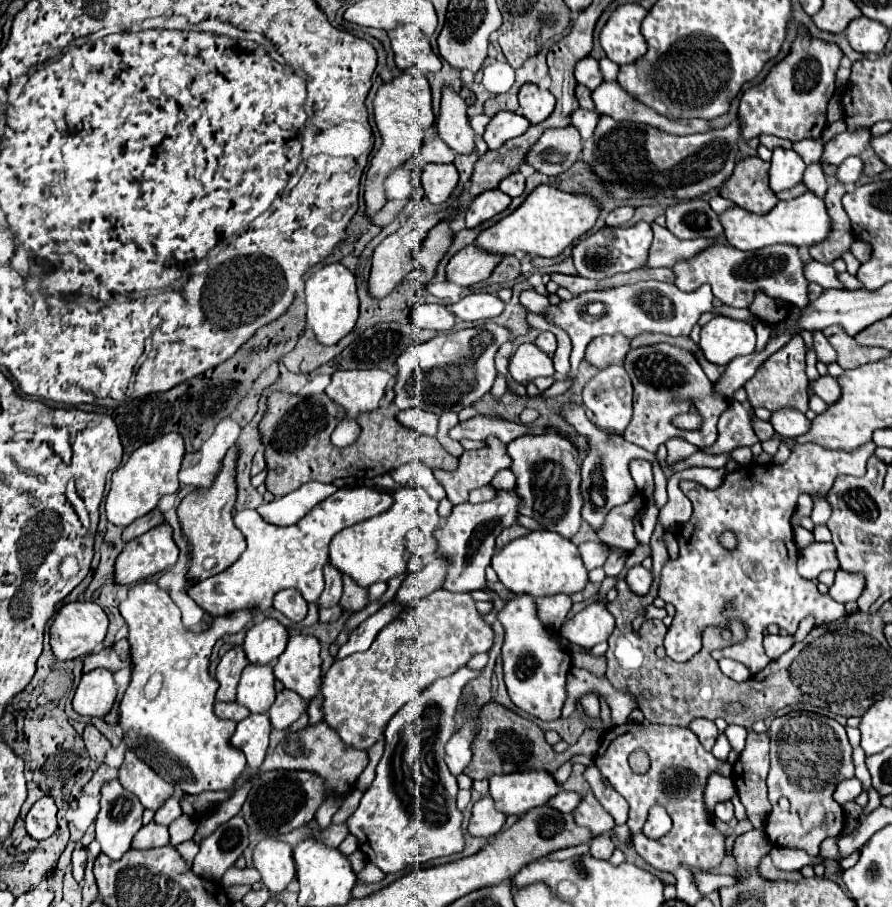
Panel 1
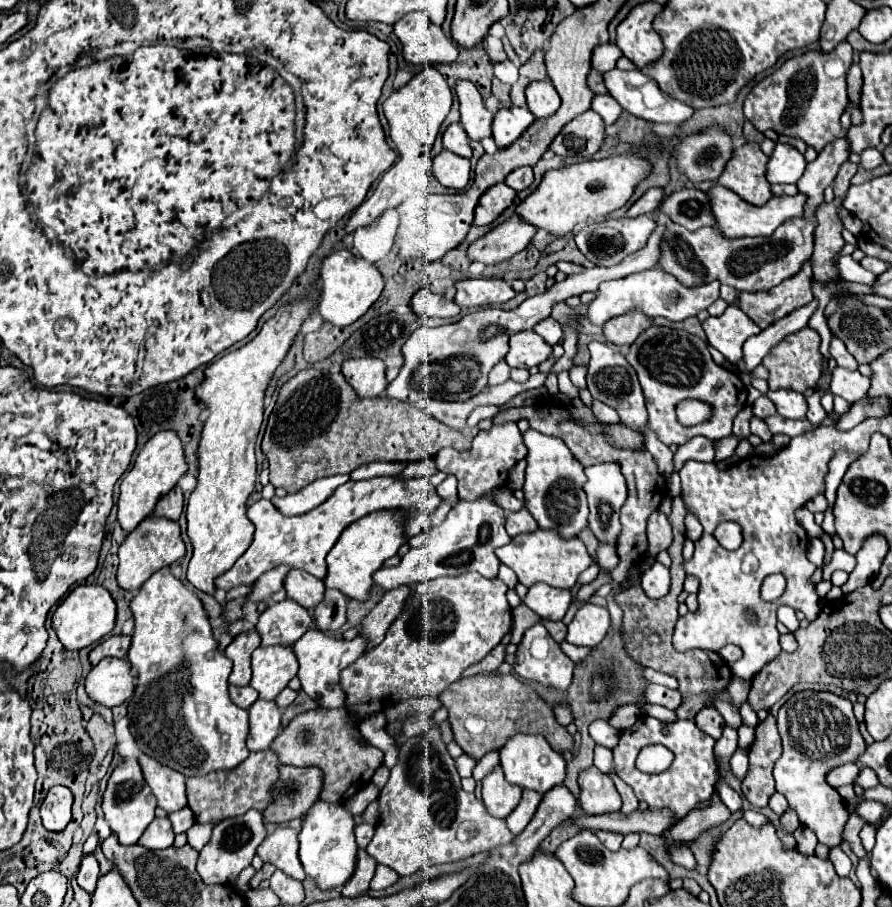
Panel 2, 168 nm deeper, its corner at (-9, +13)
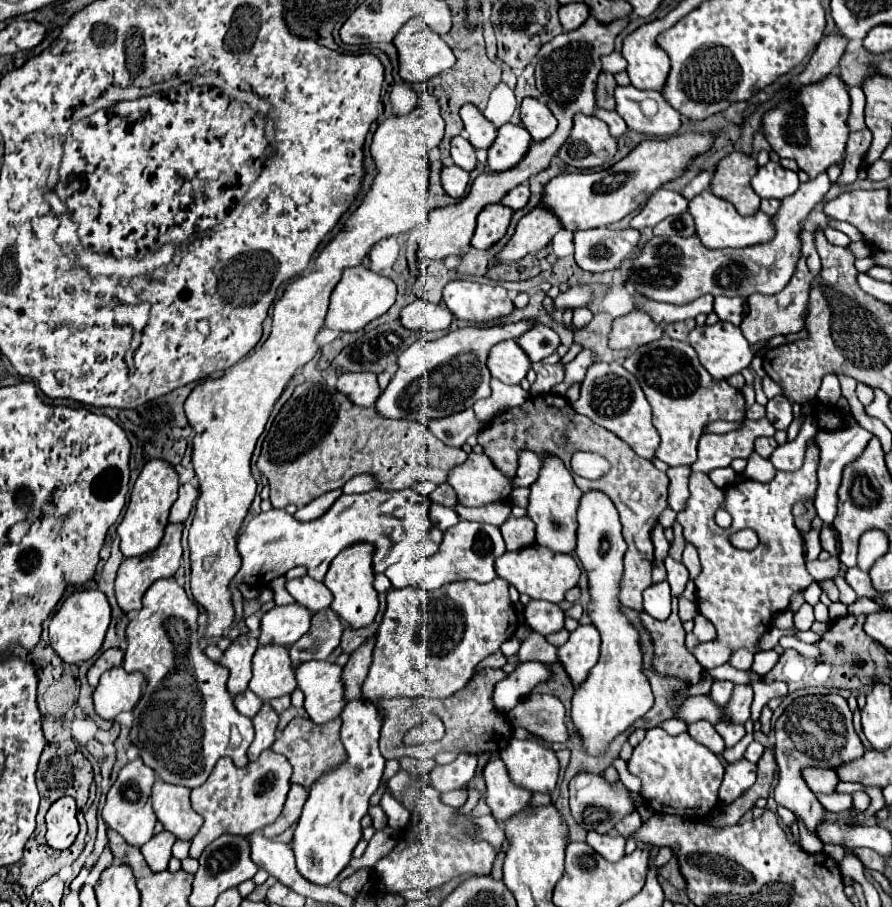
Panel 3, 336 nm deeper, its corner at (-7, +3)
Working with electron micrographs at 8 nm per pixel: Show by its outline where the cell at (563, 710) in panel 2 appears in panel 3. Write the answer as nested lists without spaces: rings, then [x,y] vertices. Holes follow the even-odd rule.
[[[529,694],[509,714],[513,726],[521,726],[547,742],[567,742],[565,706],[551,694]]]

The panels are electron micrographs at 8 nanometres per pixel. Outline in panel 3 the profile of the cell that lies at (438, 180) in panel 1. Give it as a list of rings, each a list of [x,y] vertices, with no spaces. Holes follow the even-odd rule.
[[[447,166],[441,170],[441,186],[449,196],[461,198],[467,190],[467,184],[469,184],[469,172],[465,172],[463,168]]]

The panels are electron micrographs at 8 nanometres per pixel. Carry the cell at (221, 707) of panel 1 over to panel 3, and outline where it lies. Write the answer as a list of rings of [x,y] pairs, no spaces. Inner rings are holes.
[[[245,690],[245,692],[237,694],[237,696],[233,698],[233,702],[235,702],[235,708],[237,708],[243,716],[249,716],[249,718],[253,718],[253,716],[259,712],[259,708],[263,706],[263,702],[261,702],[251,690]]]

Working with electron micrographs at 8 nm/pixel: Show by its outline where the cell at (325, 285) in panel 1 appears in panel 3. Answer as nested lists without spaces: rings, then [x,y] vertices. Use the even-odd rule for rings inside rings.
[[[361,264],[353,268],[345,268],[339,284],[335,286],[331,294],[331,304],[329,304],[329,312],[325,318],[325,326],[331,330],[339,330],[339,332],[357,332],[365,328],[371,320],[383,316],[393,306],[395,294],[397,294],[397,288],[393,280],[383,278]]]

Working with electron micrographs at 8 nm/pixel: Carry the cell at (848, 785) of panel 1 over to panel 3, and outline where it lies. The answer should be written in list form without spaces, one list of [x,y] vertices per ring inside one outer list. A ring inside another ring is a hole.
[[[803,770],[807,786],[815,794],[833,794],[837,784],[841,782],[835,770]]]

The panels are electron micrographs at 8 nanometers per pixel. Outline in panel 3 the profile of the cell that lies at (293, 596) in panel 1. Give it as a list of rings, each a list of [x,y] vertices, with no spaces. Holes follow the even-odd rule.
[[[309,576],[287,580],[285,588],[295,598],[295,602],[305,606],[309,612],[319,612],[319,610],[327,608],[333,600],[333,596],[325,588],[325,584],[309,578]]]

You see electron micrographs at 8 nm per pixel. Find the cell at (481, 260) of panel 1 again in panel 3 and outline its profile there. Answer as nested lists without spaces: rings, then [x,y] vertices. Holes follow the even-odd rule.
[[[539,204],[519,220],[513,238],[503,246],[503,250],[495,256],[495,260],[501,264],[507,262],[511,264],[519,262],[529,252],[537,254],[541,248],[545,248],[551,242],[551,238],[559,230],[561,230],[559,220],[543,204]]]

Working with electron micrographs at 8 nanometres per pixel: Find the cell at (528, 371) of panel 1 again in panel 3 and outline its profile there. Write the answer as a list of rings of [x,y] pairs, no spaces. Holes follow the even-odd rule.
[[[505,340],[493,346],[493,350],[489,352],[487,366],[491,370],[491,376],[499,378],[501,382],[519,384],[527,376],[531,360],[515,340]]]

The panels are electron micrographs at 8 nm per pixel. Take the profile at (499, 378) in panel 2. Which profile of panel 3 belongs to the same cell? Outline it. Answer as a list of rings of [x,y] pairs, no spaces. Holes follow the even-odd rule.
[[[491,378],[491,396],[485,400],[477,400],[473,404],[473,410],[479,420],[491,420],[503,410],[511,406],[519,406],[527,398],[529,398],[529,392],[525,392],[521,386],[507,386],[501,380]]]

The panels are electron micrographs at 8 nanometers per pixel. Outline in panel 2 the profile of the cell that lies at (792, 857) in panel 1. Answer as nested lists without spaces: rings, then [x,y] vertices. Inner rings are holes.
[[[837,846],[837,848],[831,848],[829,858],[831,858],[833,866],[835,866],[835,868],[839,868],[839,876],[847,878],[847,876],[849,876],[849,872],[851,872],[851,860],[847,858],[847,854]]]

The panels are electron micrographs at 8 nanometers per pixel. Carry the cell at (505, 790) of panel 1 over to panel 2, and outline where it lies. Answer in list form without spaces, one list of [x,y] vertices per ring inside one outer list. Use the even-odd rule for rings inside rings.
[[[511,736],[507,744],[499,750],[501,754],[501,766],[505,772],[505,778],[511,784],[517,784],[527,790],[537,790],[545,794],[553,786],[559,786],[565,778],[565,760],[559,752],[555,752],[543,736]]]

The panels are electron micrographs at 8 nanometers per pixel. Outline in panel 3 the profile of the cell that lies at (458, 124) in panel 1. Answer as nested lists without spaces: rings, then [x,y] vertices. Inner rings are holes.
[[[465,104],[459,116],[465,124],[465,132],[469,134],[469,142],[473,148],[489,148],[493,144],[497,128],[477,110],[477,106]]]

